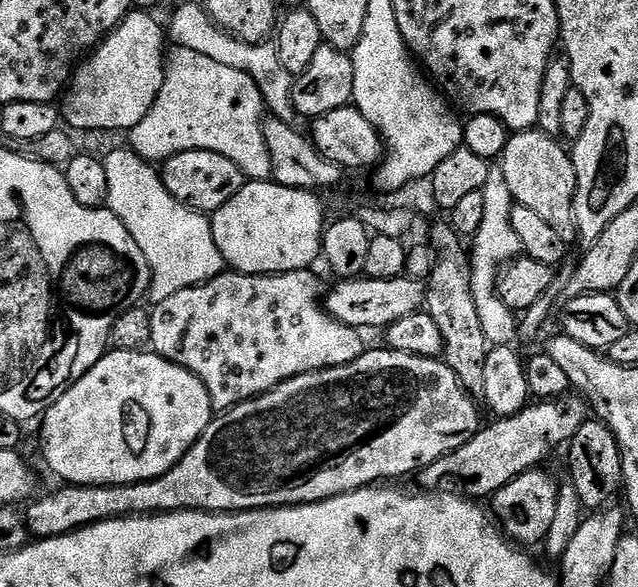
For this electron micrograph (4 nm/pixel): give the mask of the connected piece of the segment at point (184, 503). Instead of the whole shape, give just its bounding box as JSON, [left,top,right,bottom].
[23,349,483,540]

